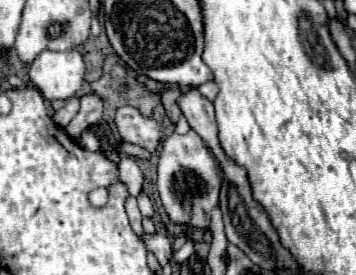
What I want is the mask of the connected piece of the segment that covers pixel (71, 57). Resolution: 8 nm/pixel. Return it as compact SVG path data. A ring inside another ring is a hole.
M44 50L30 64L30 80L48 100L72 98L80 90L84 74L86 62L78 50Z

